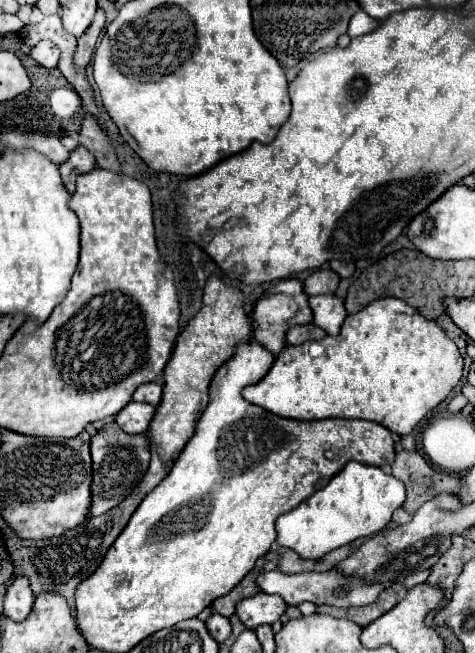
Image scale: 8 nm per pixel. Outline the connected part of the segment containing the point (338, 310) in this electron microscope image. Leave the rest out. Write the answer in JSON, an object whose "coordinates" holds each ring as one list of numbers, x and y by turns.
{"coordinates":[[334,294,328,296,310,296,310,308,314,312,314,324,324,328,330,336,336,336,340,332,340,326,346,318,344,302,336,298]]}

